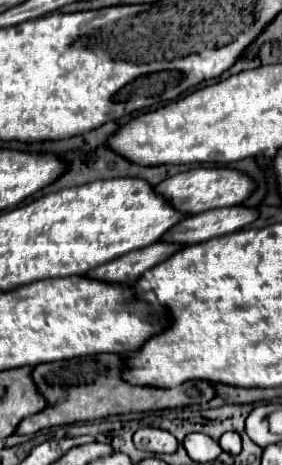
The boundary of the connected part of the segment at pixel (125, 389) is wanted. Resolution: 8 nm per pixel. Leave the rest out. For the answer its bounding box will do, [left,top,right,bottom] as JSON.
[16,355,214,435]

